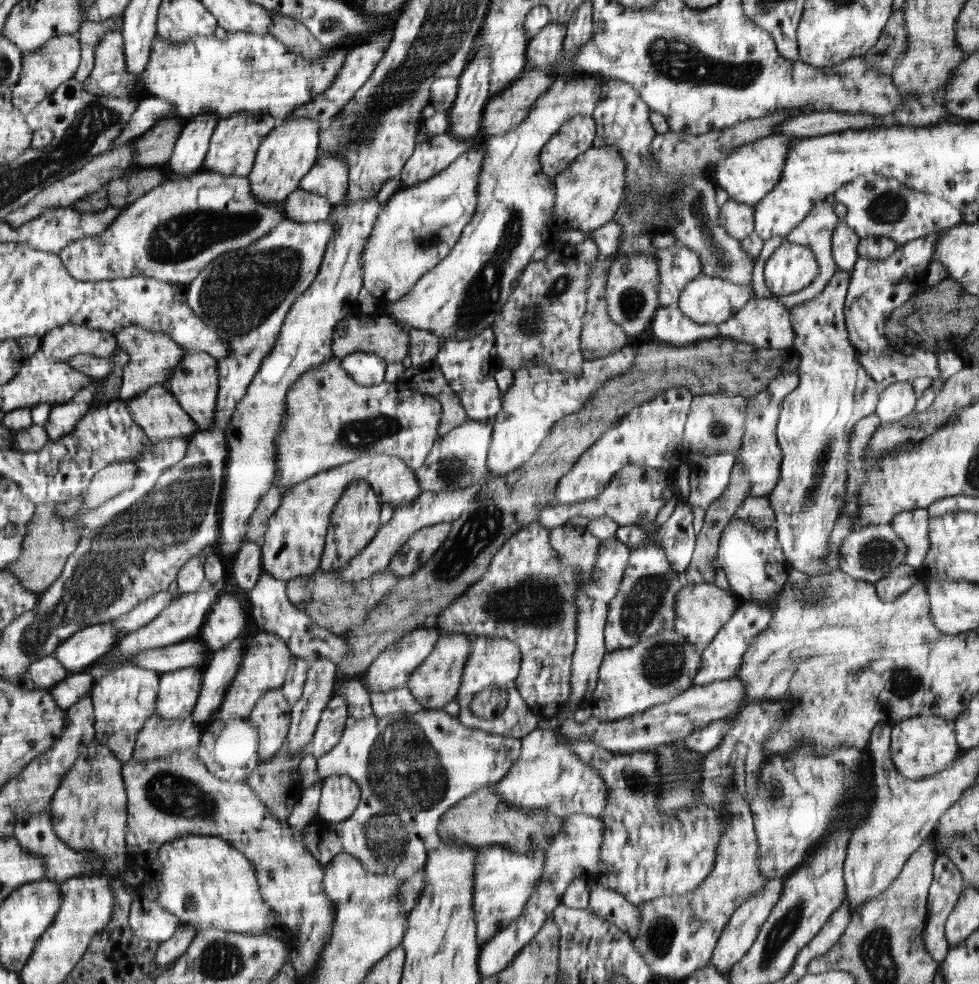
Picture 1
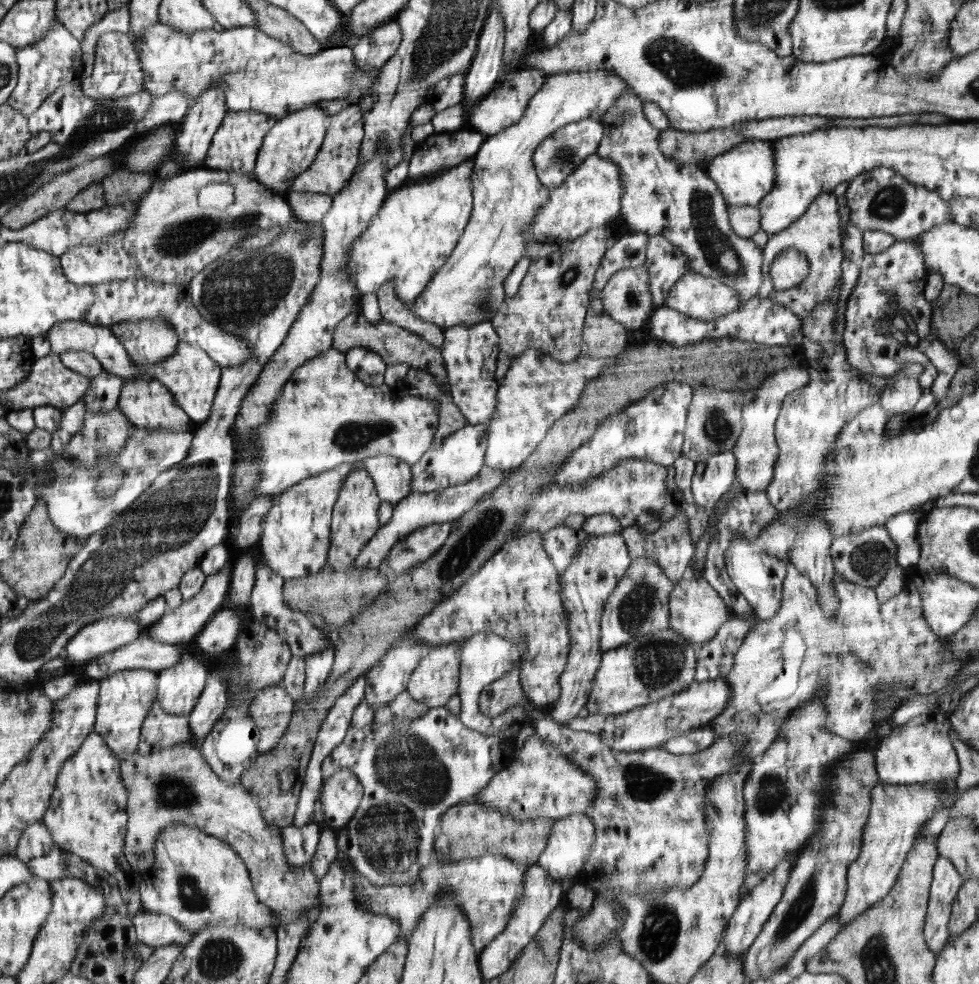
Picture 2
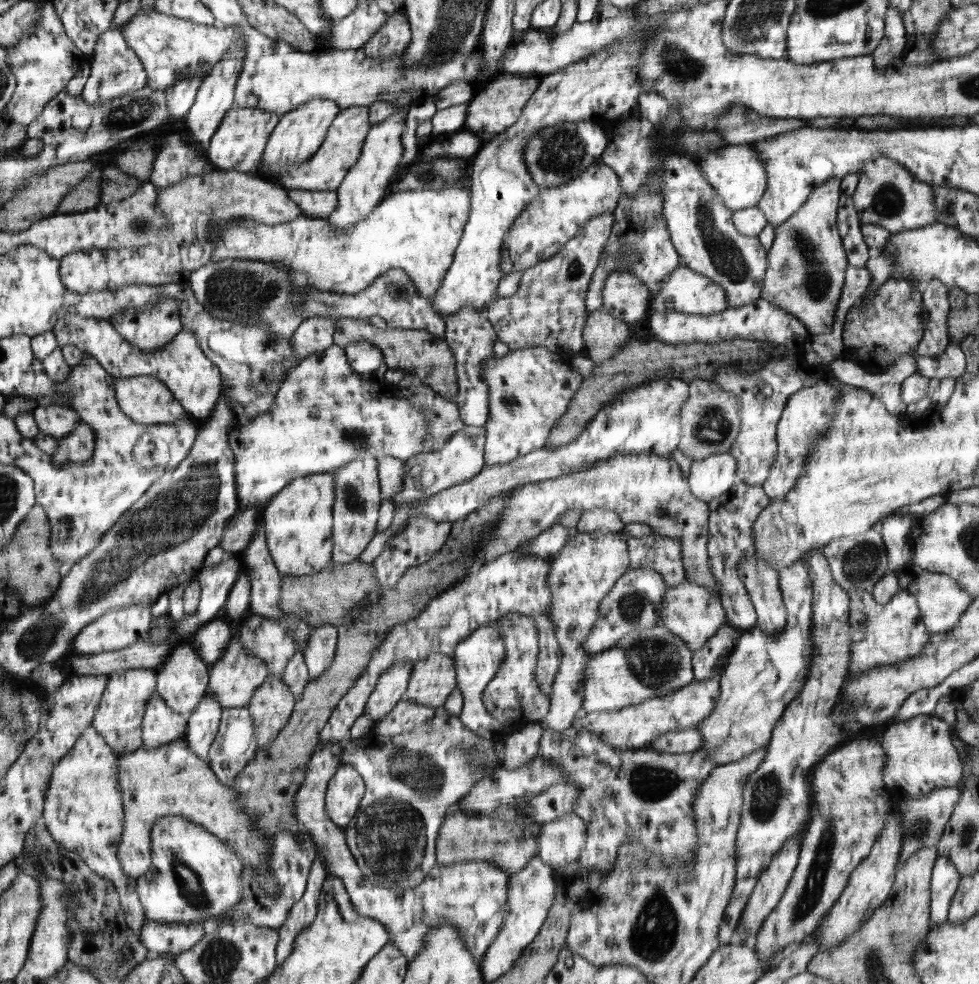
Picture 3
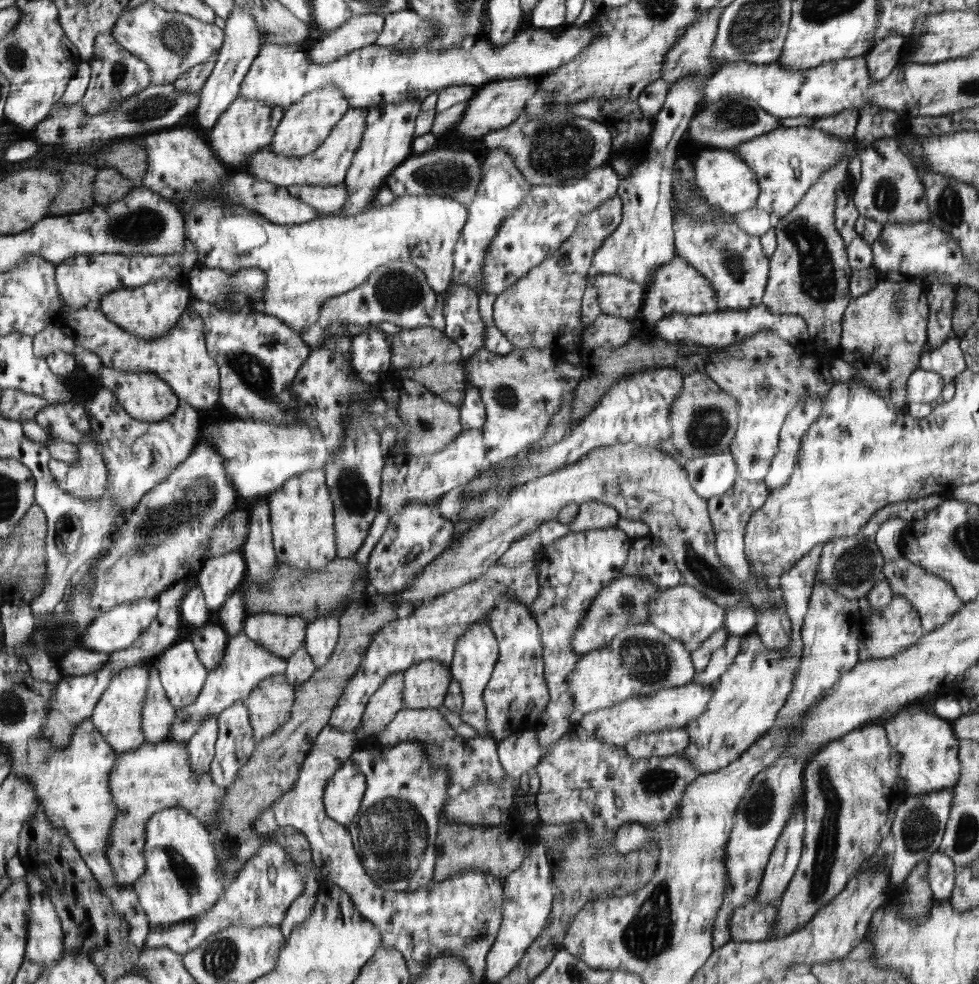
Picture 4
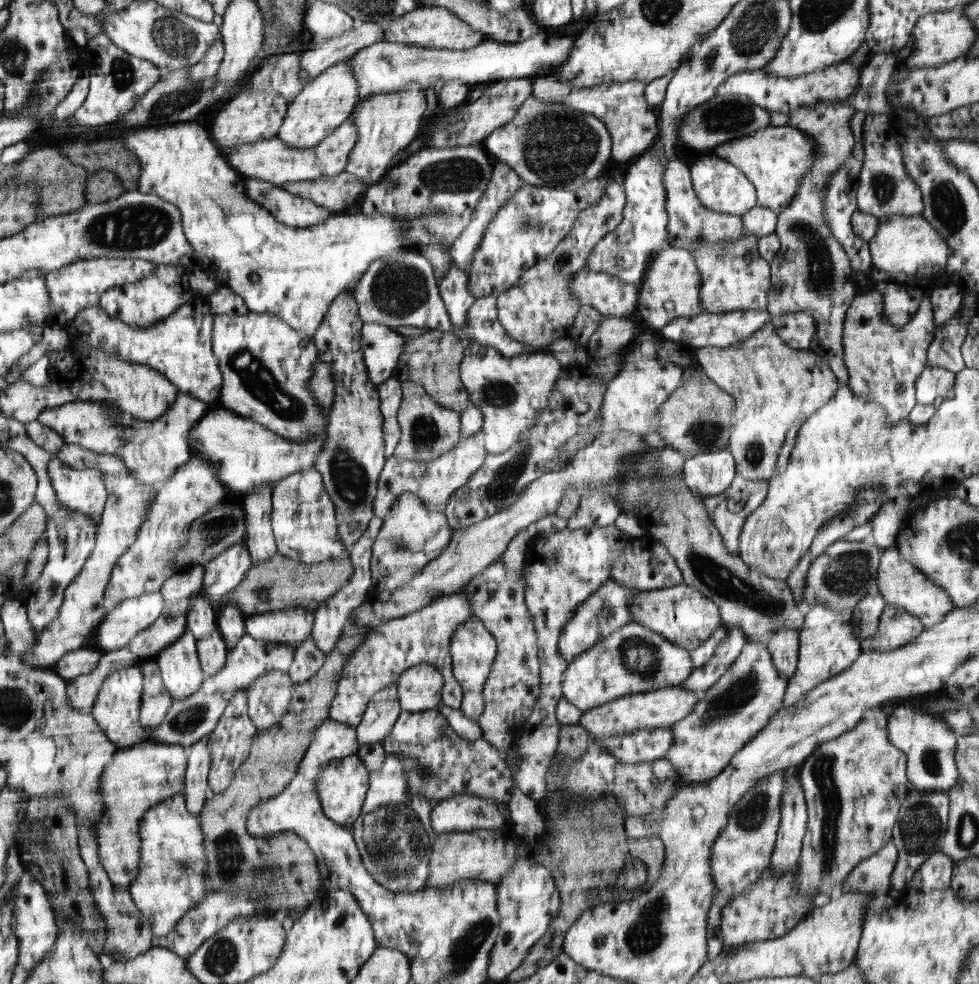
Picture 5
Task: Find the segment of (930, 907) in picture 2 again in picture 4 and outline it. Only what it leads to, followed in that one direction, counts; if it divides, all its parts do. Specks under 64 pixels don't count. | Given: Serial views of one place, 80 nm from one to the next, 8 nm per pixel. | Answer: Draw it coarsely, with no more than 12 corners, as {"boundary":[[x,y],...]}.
{"boundary":[[937,851],[927,858],[928,888],[941,904],[951,897],[957,866]]}

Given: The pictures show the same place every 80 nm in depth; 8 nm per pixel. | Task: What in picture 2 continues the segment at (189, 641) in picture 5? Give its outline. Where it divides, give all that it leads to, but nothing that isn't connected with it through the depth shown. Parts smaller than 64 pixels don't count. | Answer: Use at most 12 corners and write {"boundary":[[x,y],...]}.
{"boundary":[[186,653],[159,672],[156,700],[165,712],[188,716],[205,666]]}

